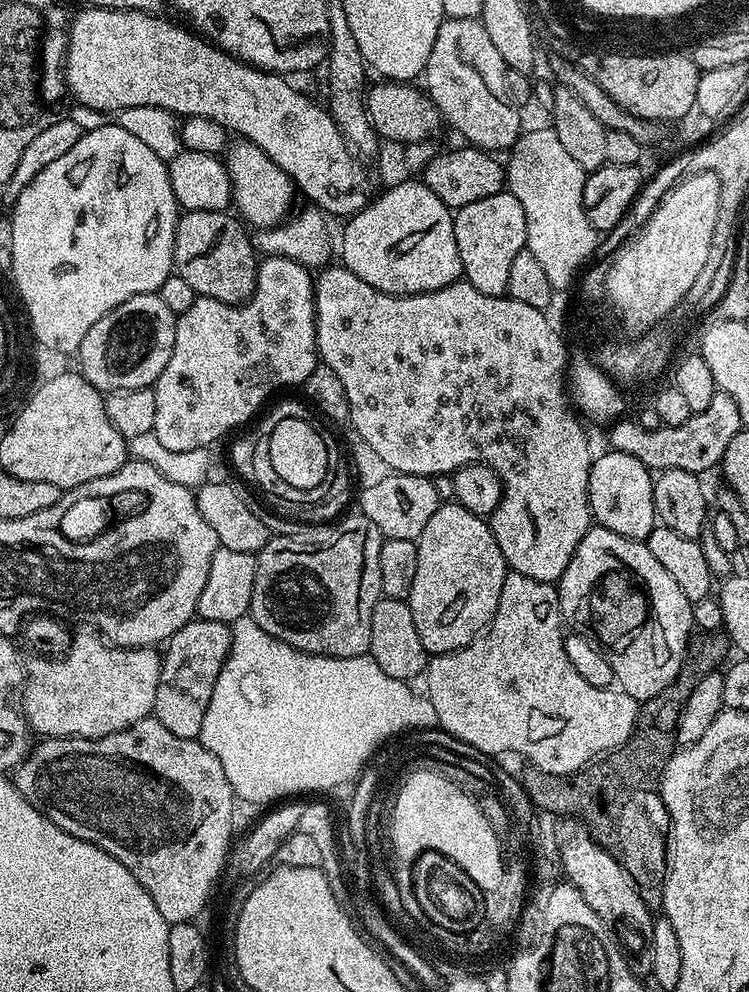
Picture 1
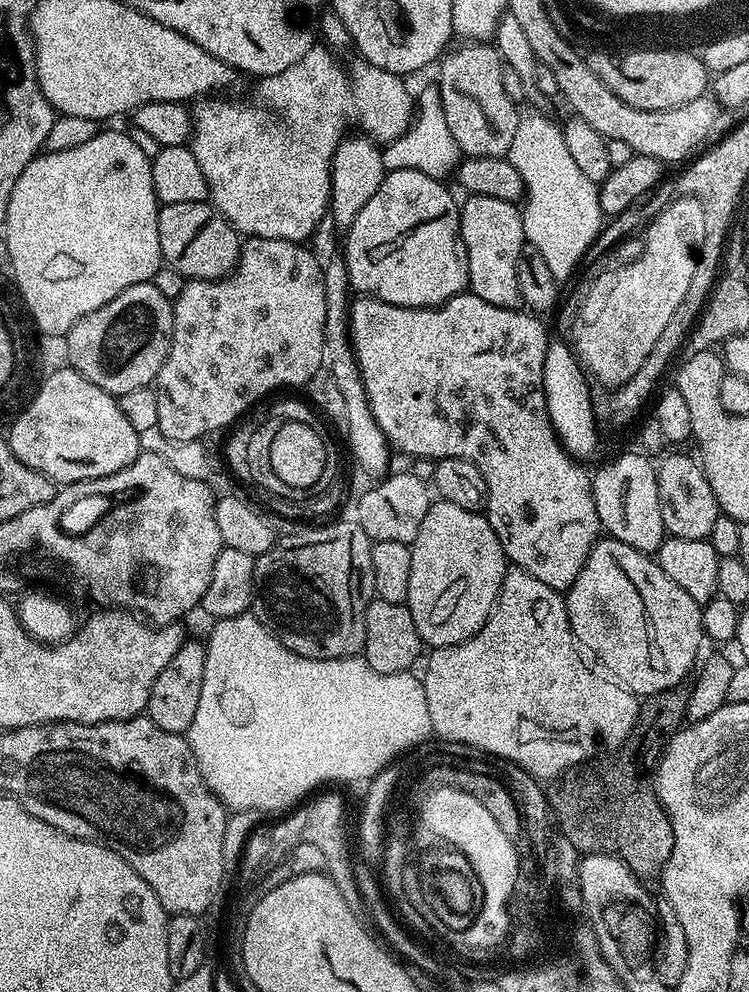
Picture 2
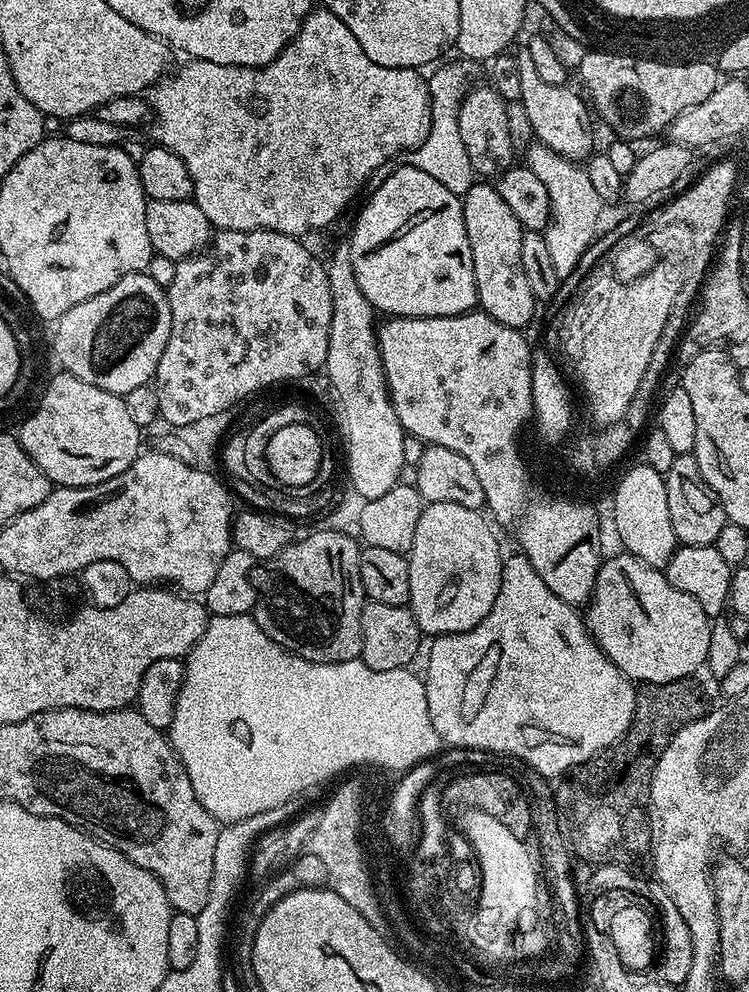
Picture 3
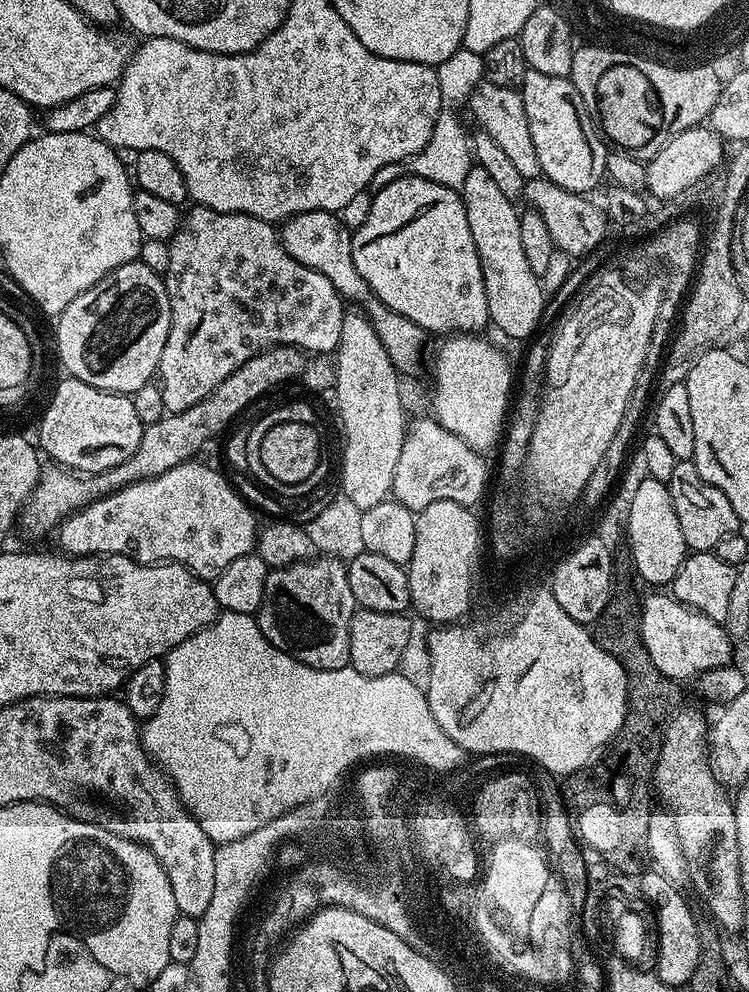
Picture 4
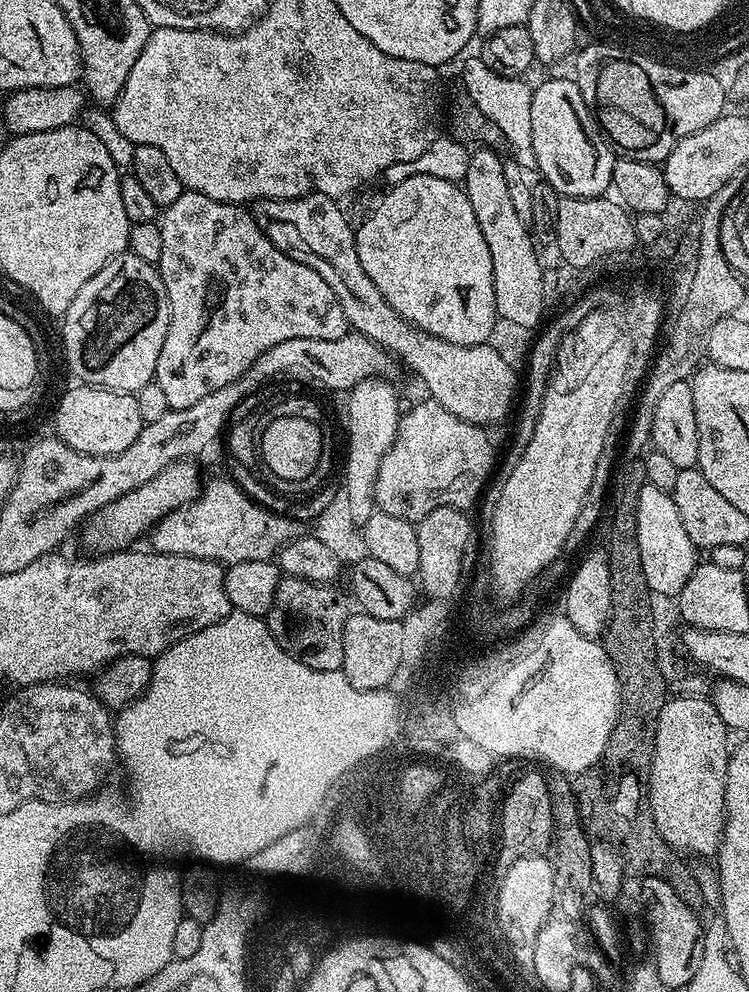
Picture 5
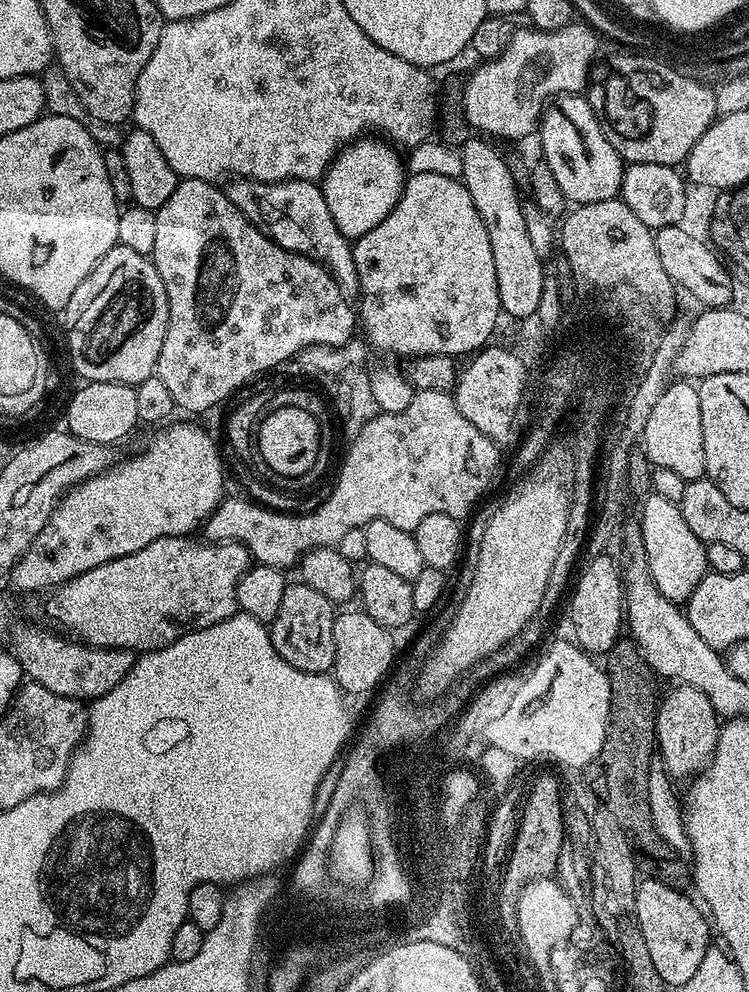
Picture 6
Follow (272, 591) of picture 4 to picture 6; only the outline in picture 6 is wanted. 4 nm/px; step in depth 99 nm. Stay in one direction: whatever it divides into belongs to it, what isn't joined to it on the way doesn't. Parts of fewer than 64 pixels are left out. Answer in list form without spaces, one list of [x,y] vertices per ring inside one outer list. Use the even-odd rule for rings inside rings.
[[[302,582],[289,583],[288,589],[282,594],[282,606],[278,606],[278,614],[271,622],[270,631],[274,650],[278,650],[278,654],[282,654],[286,662],[290,662],[290,666],[303,672],[331,673],[334,666],[334,605],[322,598],[318,590]]]

